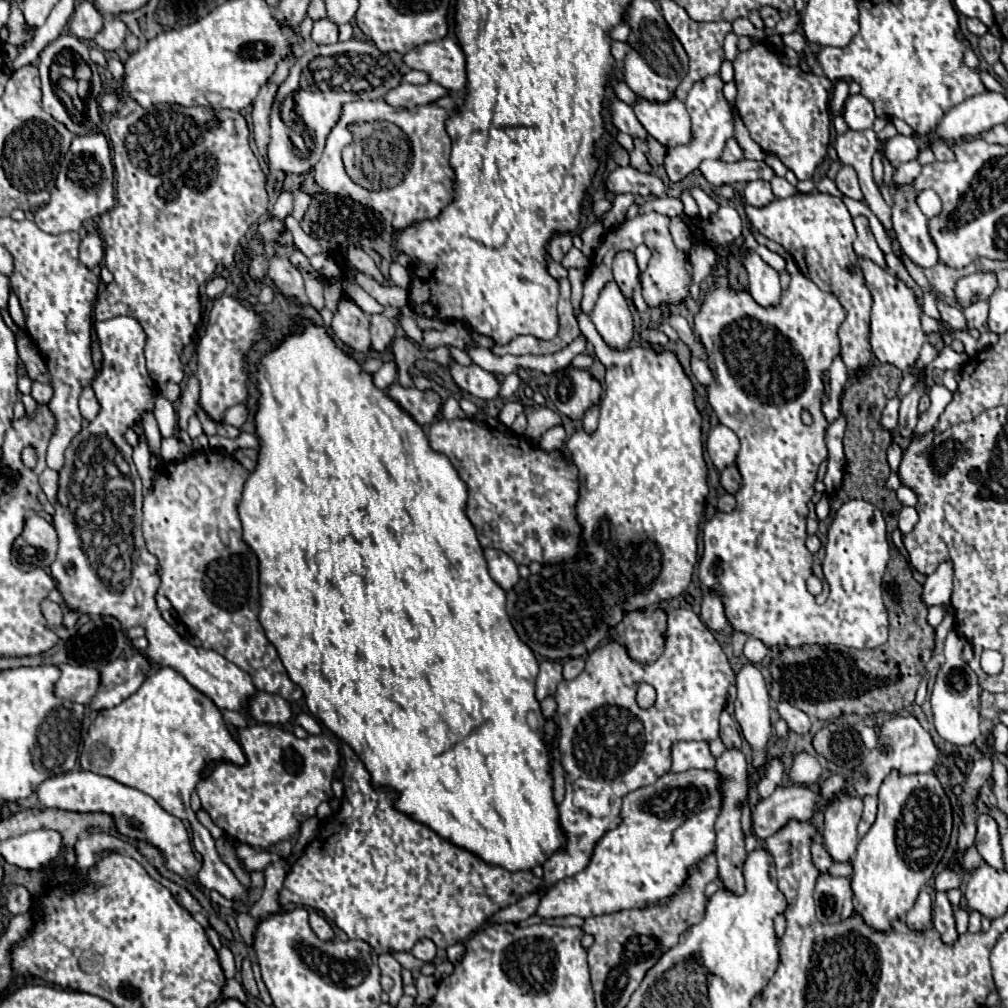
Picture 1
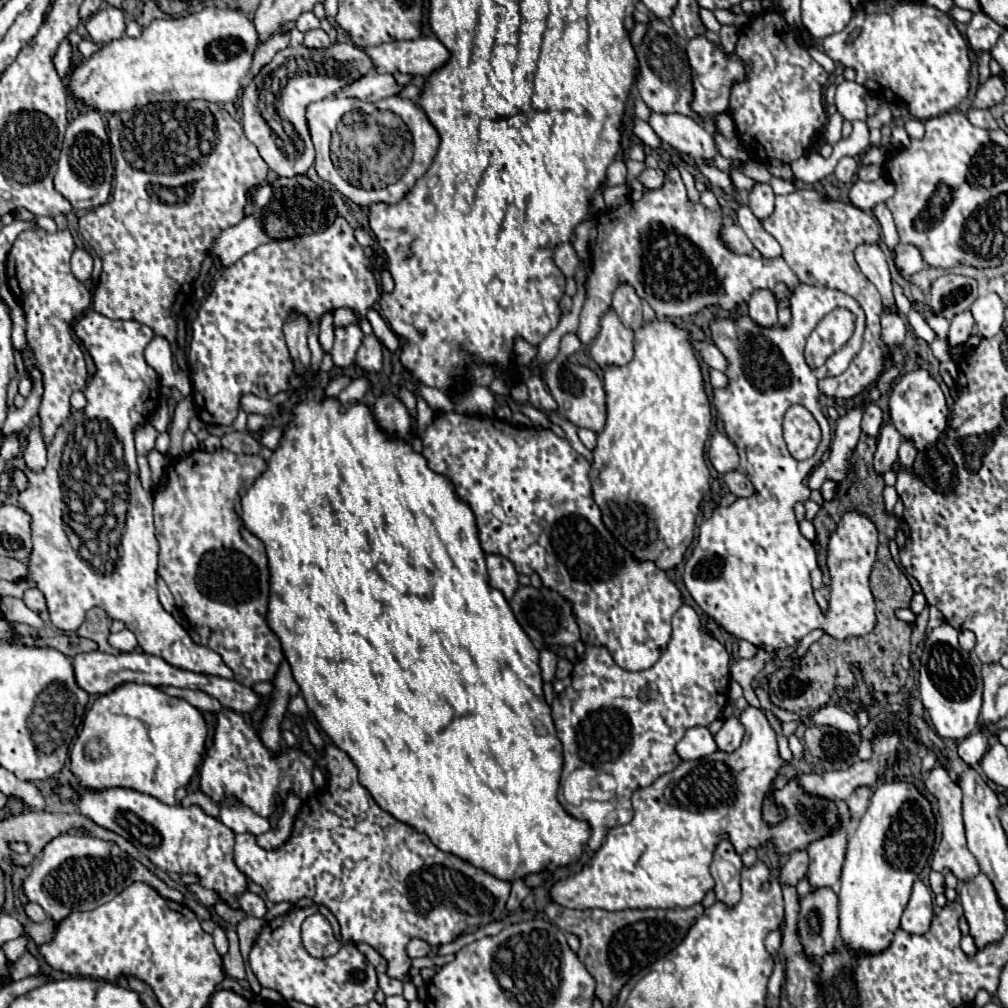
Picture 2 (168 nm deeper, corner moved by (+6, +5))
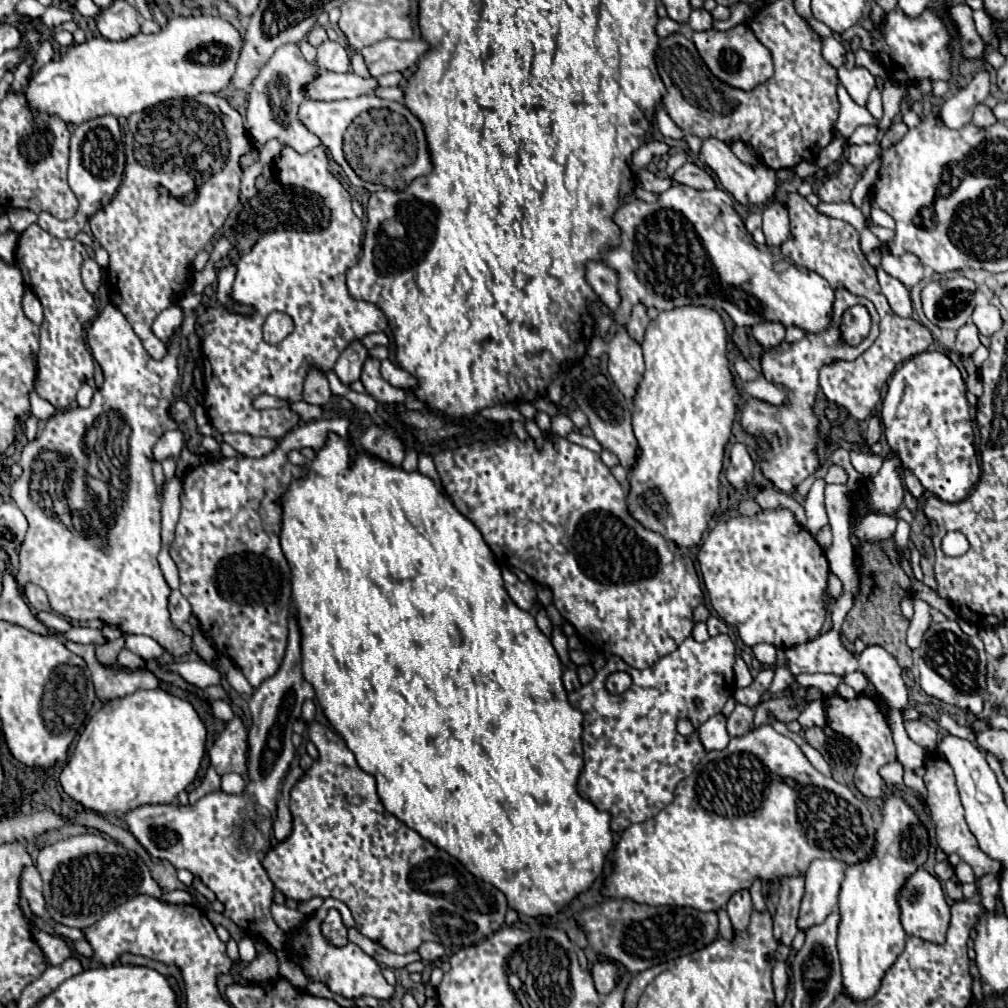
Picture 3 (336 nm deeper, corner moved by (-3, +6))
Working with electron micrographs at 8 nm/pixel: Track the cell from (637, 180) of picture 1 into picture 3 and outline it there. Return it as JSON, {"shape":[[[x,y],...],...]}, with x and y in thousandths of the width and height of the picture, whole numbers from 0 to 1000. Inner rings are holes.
{"shape":[[[682,161],[674,169],[670,169],[670,173],[666,177],[672,183],[680,183],[680,185],[686,185],[691,188],[707,188],[709,187],[709,179],[699,169],[695,169],[693,165],[689,165],[686,161]]]}

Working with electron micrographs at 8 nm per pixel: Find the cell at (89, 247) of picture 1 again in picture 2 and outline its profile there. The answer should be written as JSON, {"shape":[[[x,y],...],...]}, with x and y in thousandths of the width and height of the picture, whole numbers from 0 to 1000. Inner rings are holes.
{"shape":[[[75,247],[71,251],[71,273],[77,279],[85,279],[91,273],[91,255],[85,247]]]}

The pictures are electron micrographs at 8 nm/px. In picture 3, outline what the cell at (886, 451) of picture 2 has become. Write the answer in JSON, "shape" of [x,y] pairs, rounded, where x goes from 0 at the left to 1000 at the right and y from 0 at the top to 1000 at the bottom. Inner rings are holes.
{"shape":[[[882,448],[876,454],[874,466],[862,478],[864,502],[874,508],[888,512],[896,502],[896,478],[894,478],[894,456],[890,448]]]}

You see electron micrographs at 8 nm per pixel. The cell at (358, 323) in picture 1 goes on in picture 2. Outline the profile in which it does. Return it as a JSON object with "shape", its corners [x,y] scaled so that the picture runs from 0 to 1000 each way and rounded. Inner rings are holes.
{"shape":[[[345,322],[345,324],[333,324],[333,338],[329,344],[329,358],[337,366],[345,366],[351,362],[353,348],[359,340],[361,330],[357,328],[355,322]]]}

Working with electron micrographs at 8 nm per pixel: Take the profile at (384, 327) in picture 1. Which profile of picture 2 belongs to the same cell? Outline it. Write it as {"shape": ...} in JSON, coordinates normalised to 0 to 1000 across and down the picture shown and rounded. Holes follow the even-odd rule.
{"shape":[[[371,332],[361,334],[355,352],[353,352],[353,362],[363,370],[363,372],[373,372],[379,366],[379,342]]]}

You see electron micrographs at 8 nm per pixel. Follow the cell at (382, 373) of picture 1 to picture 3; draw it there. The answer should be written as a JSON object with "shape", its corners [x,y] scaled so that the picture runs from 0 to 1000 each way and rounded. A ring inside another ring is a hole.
{"shape":[[[342,409],[340,413],[324,415],[324,417],[309,417],[301,423],[291,425],[283,435],[275,438],[275,444],[261,452],[261,454],[245,454],[245,452],[231,452],[219,454],[209,460],[199,460],[191,464],[182,474],[182,492],[180,492],[180,512],[174,524],[174,534],[168,542],[168,550],[178,563],[180,571],[180,589],[188,595],[191,609],[197,613],[199,623],[207,629],[213,639],[213,645],[225,651],[231,659],[239,663],[245,677],[255,683],[261,675],[269,673],[281,657],[283,643],[285,643],[285,613],[287,613],[287,593],[289,593],[289,579],[285,577],[285,556],[279,548],[277,536],[267,534],[261,526],[259,516],[259,496],[263,490],[263,478],[267,484],[285,484],[291,472],[299,472],[299,462],[291,462],[285,456],[285,448],[291,444],[301,442],[314,442],[322,440],[324,429],[334,429],[342,433],[346,427],[348,411]]]}

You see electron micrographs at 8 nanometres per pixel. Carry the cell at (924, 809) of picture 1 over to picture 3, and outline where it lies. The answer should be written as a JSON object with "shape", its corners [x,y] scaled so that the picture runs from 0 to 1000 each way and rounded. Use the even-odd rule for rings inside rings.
{"shape":[[[884,788],[878,792],[874,808],[876,808],[876,813],[874,813],[874,819],[868,823],[866,845],[856,855],[844,857],[838,863],[838,873],[834,877],[834,887],[832,887],[834,917],[832,917],[830,940],[832,940],[832,952],[834,952],[834,964],[836,964],[836,980],[848,992],[860,992],[862,988],[866,988],[874,976],[876,966],[896,944],[900,927],[894,919],[892,887],[894,887],[894,881],[900,877],[900,873],[918,857],[922,847],[922,825],[914,815],[912,808],[904,802],[904,798],[900,798],[892,788]]]}

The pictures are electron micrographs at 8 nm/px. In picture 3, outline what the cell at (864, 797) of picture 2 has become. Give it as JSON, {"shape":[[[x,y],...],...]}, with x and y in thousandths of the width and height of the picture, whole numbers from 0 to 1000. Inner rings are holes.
{"shape":[[[826,690],[826,692],[818,694],[818,700],[820,700],[820,718],[828,726],[834,726],[836,730],[844,732],[854,744],[852,760],[850,760],[848,774],[846,774],[850,784],[860,792],[874,790],[876,774],[870,768],[870,764],[880,756],[888,756],[888,740],[886,740],[886,732],[884,732],[884,722],[878,714],[878,708],[870,700],[870,694],[864,690],[852,690],[848,694],[836,694],[832,690]]]}

